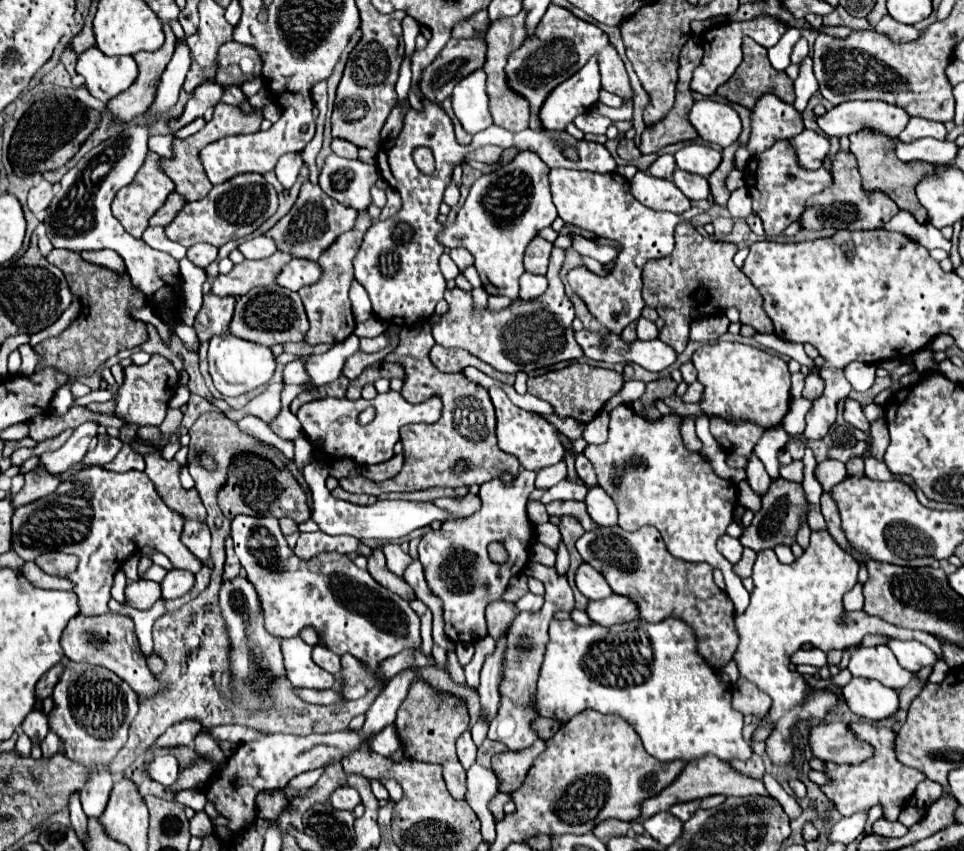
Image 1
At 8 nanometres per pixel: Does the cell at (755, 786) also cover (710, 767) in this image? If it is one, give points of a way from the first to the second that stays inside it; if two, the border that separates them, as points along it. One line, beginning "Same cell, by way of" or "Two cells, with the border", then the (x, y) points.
Same cell, by way of (730, 782)

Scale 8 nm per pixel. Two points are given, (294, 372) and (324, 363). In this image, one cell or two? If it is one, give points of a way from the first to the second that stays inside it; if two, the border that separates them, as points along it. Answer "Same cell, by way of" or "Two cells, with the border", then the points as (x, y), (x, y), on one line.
Two cells, with the border (285, 364), (296, 360), (296, 358), (304, 360), (306, 370), (311, 378), (308, 385)

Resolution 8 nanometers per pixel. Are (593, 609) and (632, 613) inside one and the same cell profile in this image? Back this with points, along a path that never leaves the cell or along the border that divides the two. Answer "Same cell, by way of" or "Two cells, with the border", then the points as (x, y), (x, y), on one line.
Same cell, by way of (612, 614)

